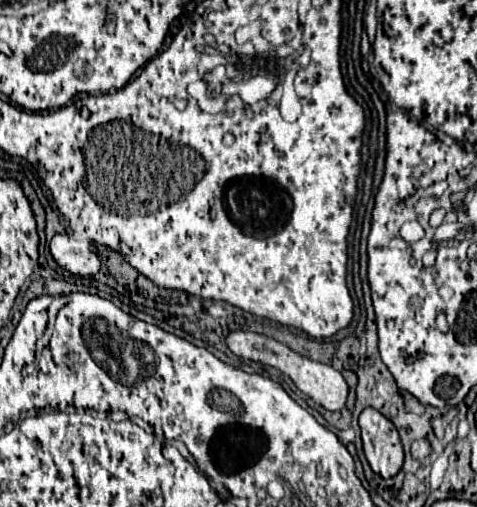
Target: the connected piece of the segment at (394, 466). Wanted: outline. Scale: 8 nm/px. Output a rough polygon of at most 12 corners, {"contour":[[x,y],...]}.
{"contour":[[378,410],[360,414],[364,454],[382,478],[396,476],[404,450]]}

